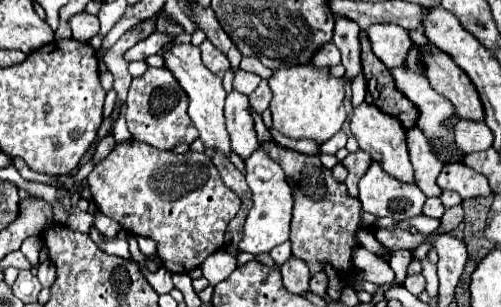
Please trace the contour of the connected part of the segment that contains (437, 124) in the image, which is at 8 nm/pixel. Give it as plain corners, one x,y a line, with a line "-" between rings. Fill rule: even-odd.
390,68
390,76
396,84
396,88
418,108
418,120
416,120
416,126
424,132
424,136
430,140
432,148
434,148
434,154
438,156
440,162
444,164
450,164
450,162
462,162
464,158
464,152
460,152
460,148
456,146
454,142
454,130
448,126
448,120
452,116
456,116
454,112
454,106
450,104
450,100
446,100
444,96
440,96
438,92
432,90
432,86
428,84
428,80
422,76
422,74
416,74
408,68

